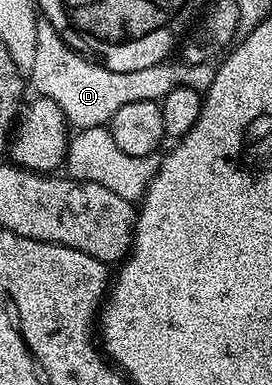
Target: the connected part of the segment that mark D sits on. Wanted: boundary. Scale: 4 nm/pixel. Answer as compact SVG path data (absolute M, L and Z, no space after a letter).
M40 20L37 27L37 56L29 71L29 81L35 84L38 96L55 101L64 111L68 126L81 130L106 126L113 115L117 115L117 111L128 103L162 102L163 97L169 95L169 91L177 91L177 87L206 91L213 83L214 64L189 65L176 61L168 59L153 67L141 67L141 71L113 71L71 49L48 21Z

